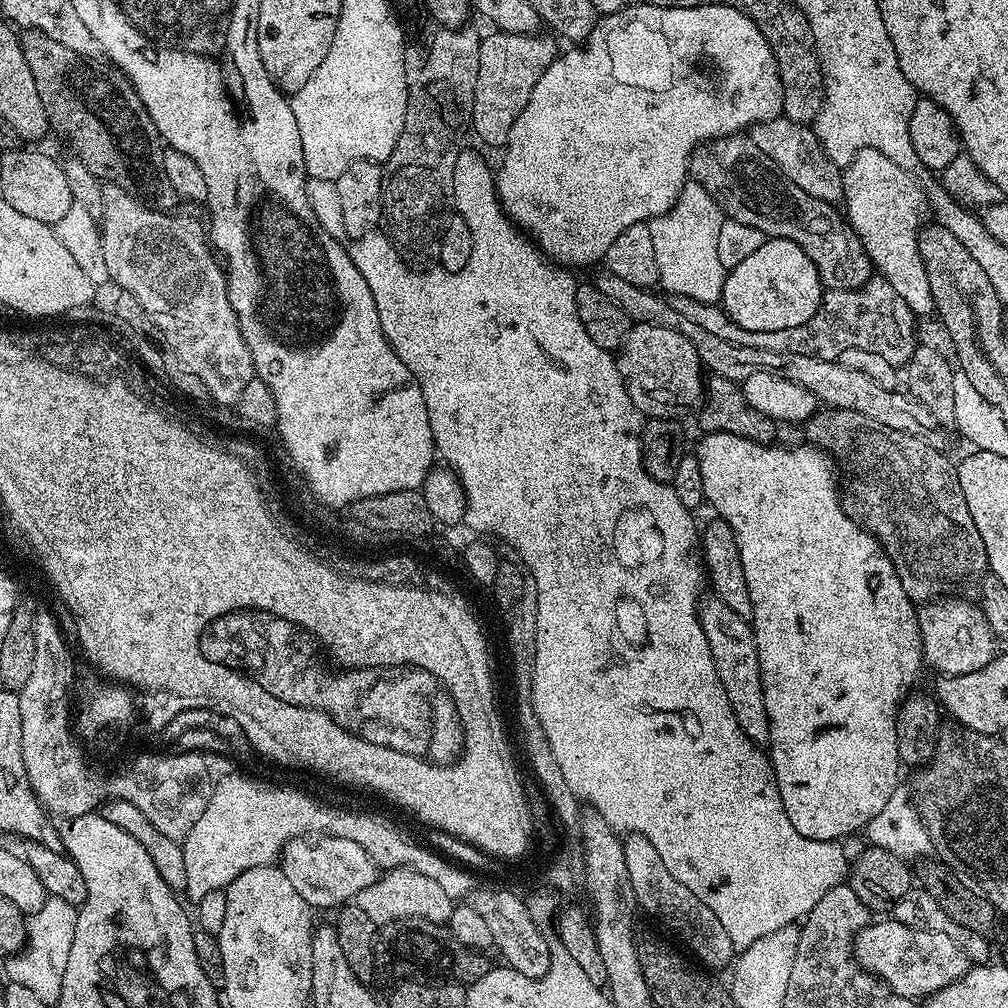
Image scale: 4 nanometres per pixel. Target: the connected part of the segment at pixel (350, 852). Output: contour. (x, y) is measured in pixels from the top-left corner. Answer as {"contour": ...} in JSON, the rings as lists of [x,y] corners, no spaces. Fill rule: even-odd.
{"contour":[[[296,836],[288,840],[281,852],[280,867],[286,878],[289,879],[294,890],[298,891],[299,901],[314,908],[337,909],[353,901],[358,893],[372,886],[380,875],[379,867],[370,859],[358,842],[353,842],[348,838],[334,838],[333,836]]]}

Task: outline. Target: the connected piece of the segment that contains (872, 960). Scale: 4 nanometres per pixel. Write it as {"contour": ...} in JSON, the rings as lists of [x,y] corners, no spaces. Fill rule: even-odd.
{"contour":[[[891,918],[877,920],[880,920],[877,924],[869,922],[856,933],[852,954],[861,968],[877,976],[894,994],[916,1002],[961,980],[968,973],[970,961],[954,938],[930,930],[914,930]]]}

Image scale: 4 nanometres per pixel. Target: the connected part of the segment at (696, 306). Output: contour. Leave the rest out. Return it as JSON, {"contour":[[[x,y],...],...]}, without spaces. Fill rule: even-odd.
{"contour":[[[873,278],[863,288],[825,291],[814,318],[810,318],[810,322],[802,322],[802,326],[790,326],[790,330],[742,330],[724,313],[719,303],[700,304],[697,300],[685,296],[675,297],[671,306],[678,310],[678,314],[690,318],[690,322],[698,322],[702,330],[714,334],[717,338],[731,344],[778,350],[778,354],[810,354],[810,358],[839,360],[842,350],[870,350],[874,354],[882,354],[886,362],[904,366],[918,347],[911,309],[905,307],[894,286],[890,286],[890,282],[883,278]]]}

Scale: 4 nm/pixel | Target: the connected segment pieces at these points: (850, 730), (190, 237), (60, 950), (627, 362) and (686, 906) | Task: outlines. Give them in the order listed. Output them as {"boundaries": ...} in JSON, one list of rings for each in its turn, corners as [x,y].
{"boundaries":[[[[709,432],[699,438],[700,445],[694,448],[694,454],[698,458],[698,470],[702,470],[705,501],[709,505],[712,503],[712,508],[716,511],[713,513],[728,523],[730,530],[734,530],[734,542],[738,542],[738,554],[742,558],[742,574],[750,590],[750,623],[756,639],[762,690],[766,698],[766,755],[772,765],[772,773],[776,776],[778,794],[784,803],[786,818],[790,818],[790,826],[794,826],[794,830],[798,830],[798,834],[806,838],[843,841],[843,836],[848,836],[859,828],[860,831],[867,829],[868,823],[890,801],[891,795],[901,783],[899,780],[902,765],[898,758],[896,712],[905,699],[904,688],[915,686],[916,679],[920,676],[920,667],[923,669],[926,664],[917,605],[908,597],[906,590],[902,590],[902,582],[882,546],[861,524],[857,524],[846,514],[841,493],[836,493],[837,465],[824,449],[808,442],[803,442],[797,448],[783,448],[780,442],[756,444],[750,438],[725,432]]],[[[103,185],[102,216],[98,223],[110,281],[113,285],[117,284],[117,289],[138,298],[138,306],[146,310],[152,326],[164,333],[164,342],[173,348],[184,368],[202,378],[202,386],[206,386],[209,397],[217,405],[239,405],[242,389],[256,376],[256,367],[250,358],[246,338],[238,326],[234,306],[230,306],[225,269],[206,235],[205,225],[203,228],[192,216],[171,216],[156,208],[159,207],[130,198],[128,192],[118,186]]],[[[49,896],[38,914],[27,917],[26,943],[23,949],[11,957],[7,979],[13,984],[28,987],[49,1006],[54,1006],[62,994],[62,974],[66,974],[66,961],[70,959],[70,946],[74,946],[74,926],[77,905],[62,902],[62,898]]],[[[633,323],[618,349],[616,366],[620,370],[620,377],[624,379],[624,385],[634,406],[645,417],[680,418],[683,417],[683,412],[688,412],[691,408],[692,411],[699,409],[704,399],[706,372],[700,363],[700,356],[696,353],[696,348],[681,332],[675,332],[666,326]]],[[[629,833],[623,839],[623,857],[626,858],[627,874],[634,890],[637,907],[662,924],[691,950],[690,953],[703,967],[725,968],[733,963],[736,949],[730,936],[719,922],[718,916],[706,906],[692,890],[678,882],[644,835]]]]}

